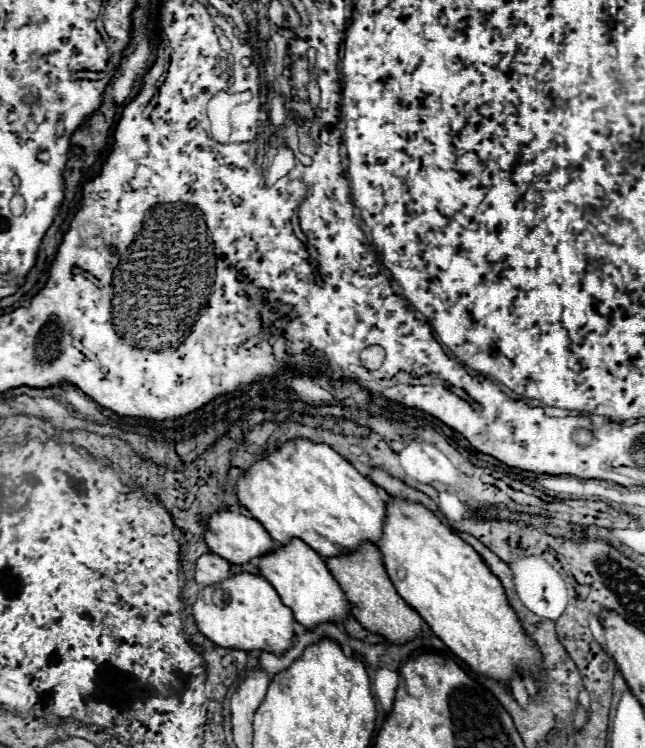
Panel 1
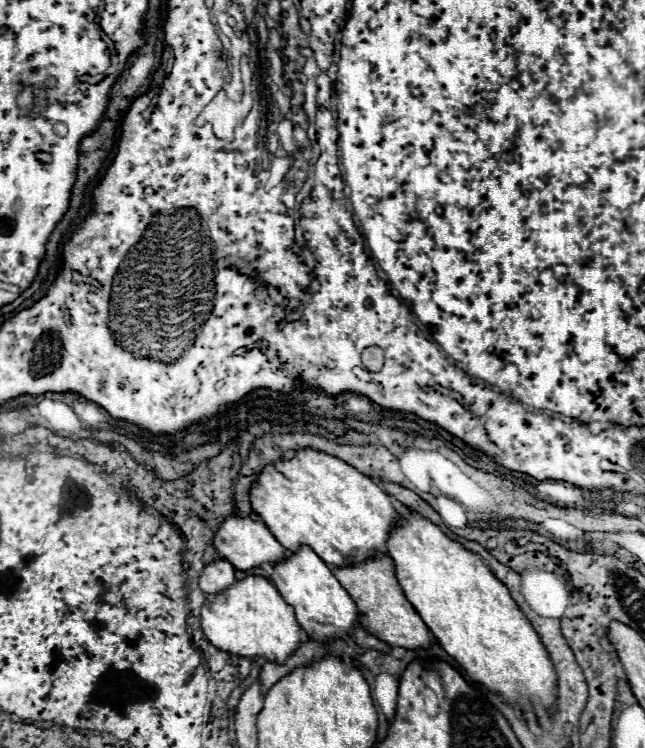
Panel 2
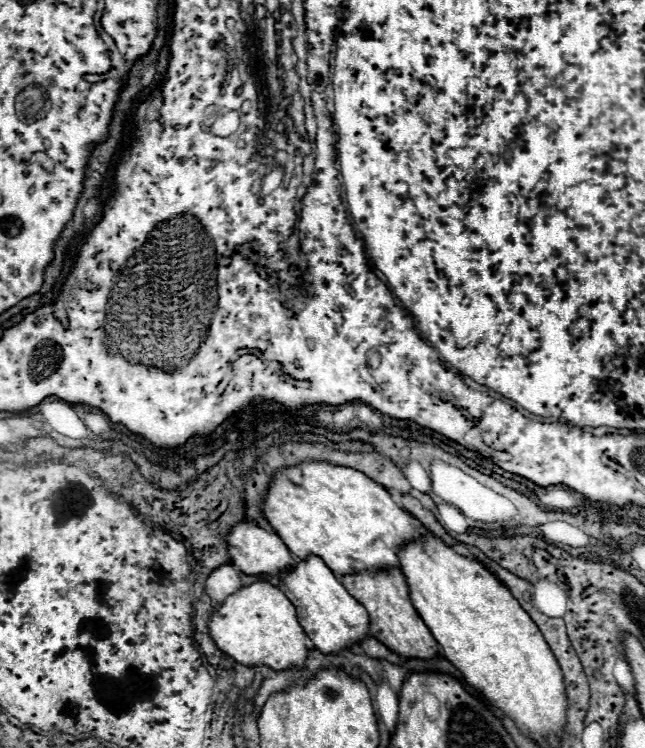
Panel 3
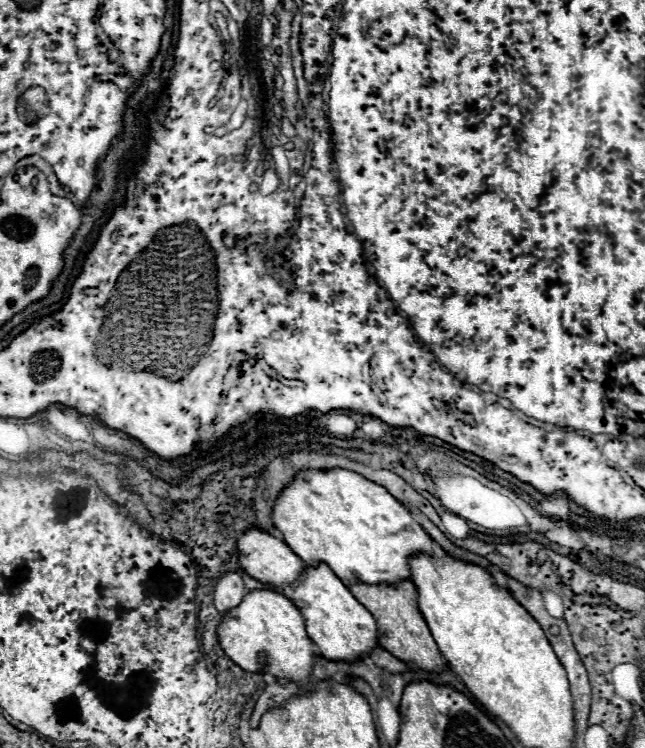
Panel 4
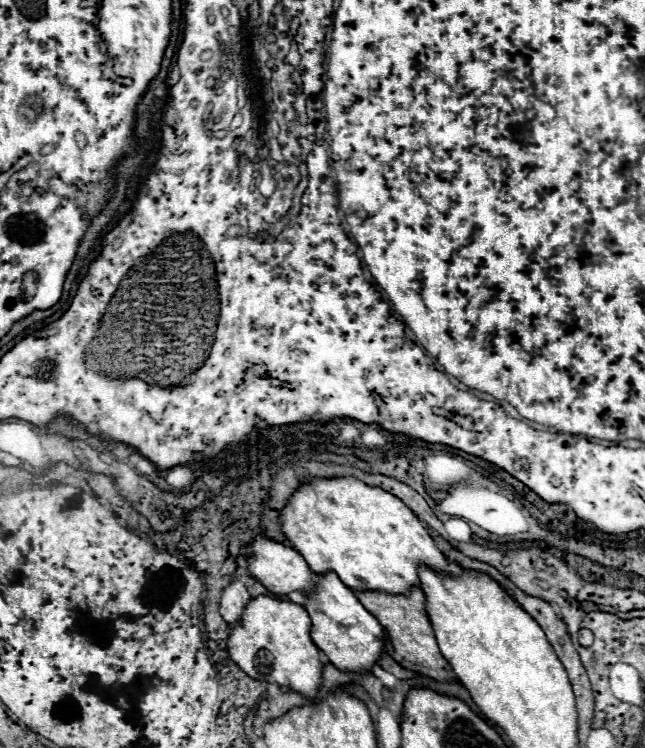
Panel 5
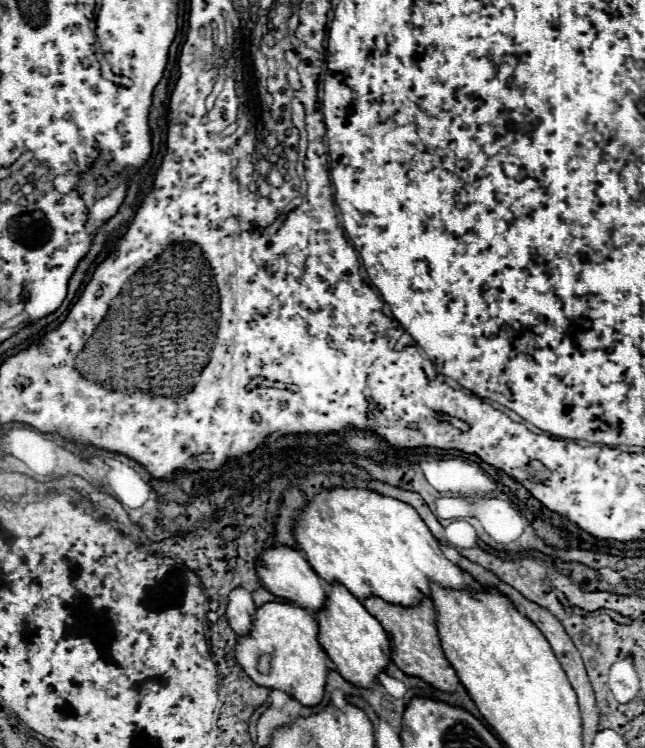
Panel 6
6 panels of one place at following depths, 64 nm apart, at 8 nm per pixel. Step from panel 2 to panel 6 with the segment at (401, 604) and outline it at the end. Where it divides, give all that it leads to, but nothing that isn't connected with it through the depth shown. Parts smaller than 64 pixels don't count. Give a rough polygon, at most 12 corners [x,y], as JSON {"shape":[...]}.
{"shape":[[366,598],[390,636],[394,664],[454,694],[460,680],[444,656],[436,608]]}

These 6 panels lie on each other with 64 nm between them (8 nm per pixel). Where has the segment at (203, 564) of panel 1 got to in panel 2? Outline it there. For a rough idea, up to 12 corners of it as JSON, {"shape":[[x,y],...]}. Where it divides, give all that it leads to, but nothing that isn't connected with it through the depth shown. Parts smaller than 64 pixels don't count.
{"shape":[[226,560],[212,562],[200,576],[206,594],[224,592],[236,582],[234,566]]}

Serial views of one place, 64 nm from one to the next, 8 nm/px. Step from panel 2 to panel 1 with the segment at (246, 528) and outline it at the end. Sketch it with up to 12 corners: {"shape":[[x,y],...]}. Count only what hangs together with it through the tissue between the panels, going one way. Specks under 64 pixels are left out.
{"shape":[[230,512],[210,518],[204,538],[232,564],[278,548],[258,520]]}

